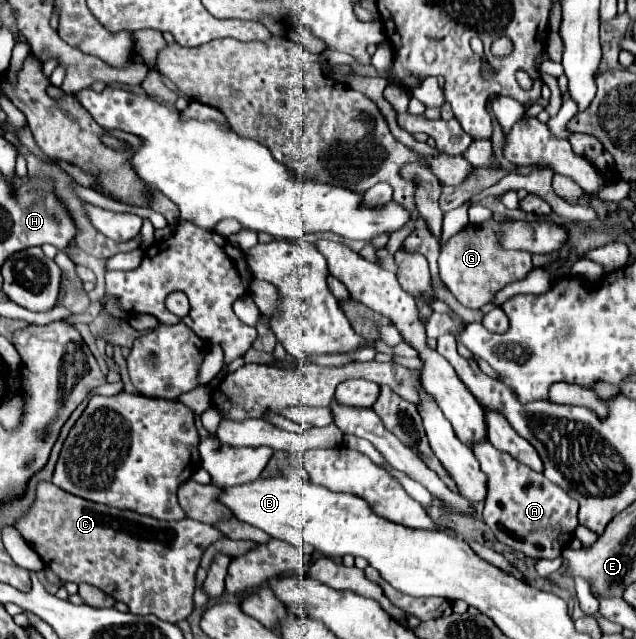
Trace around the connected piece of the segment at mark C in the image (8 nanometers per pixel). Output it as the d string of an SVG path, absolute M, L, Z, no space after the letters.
M38 482L36 498L28 512L16 520L16 528L44 564L58 574L61 580L92 584L116 600L128 604L132 614L145 616L152 613L161 620L172 623L185 620L194 609L195 575L204 550L226 538L218 528L210 524L188 518L164 522L130 510L118 510L106 504L78 498L74 494L66 494L52 482Z

